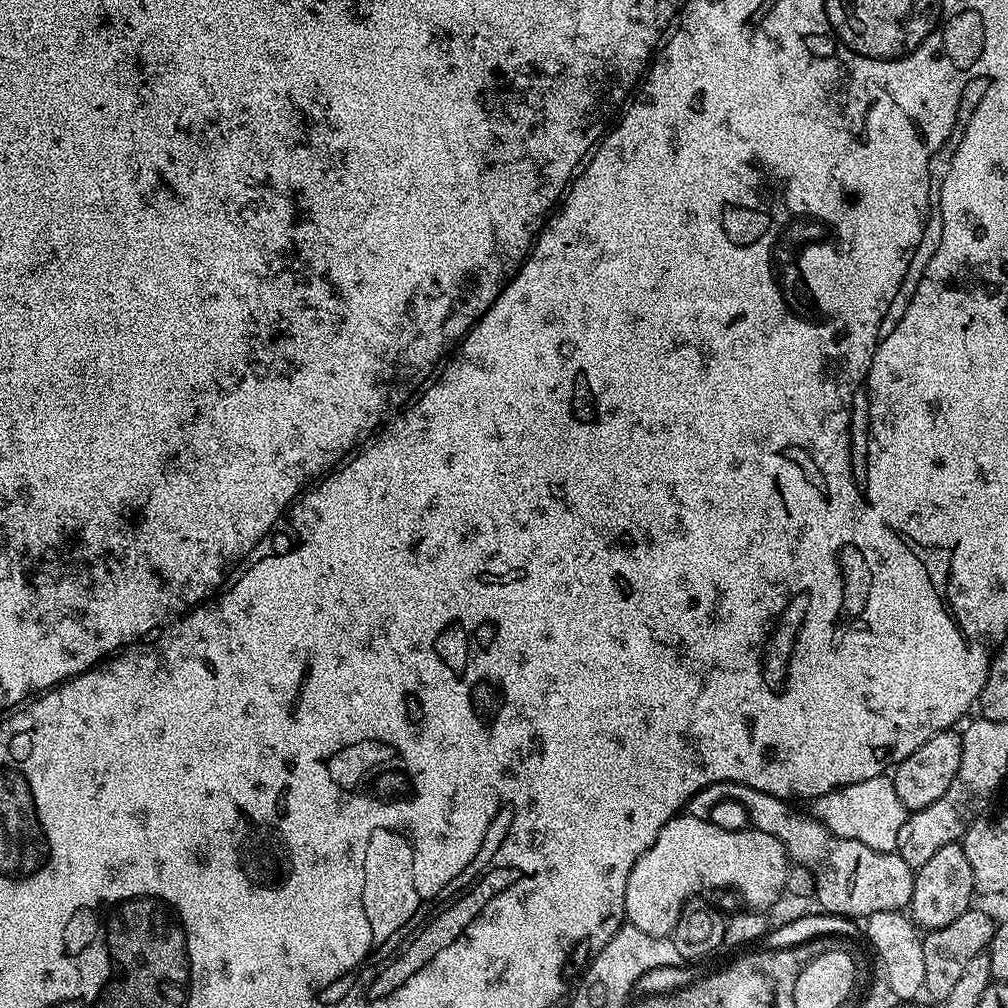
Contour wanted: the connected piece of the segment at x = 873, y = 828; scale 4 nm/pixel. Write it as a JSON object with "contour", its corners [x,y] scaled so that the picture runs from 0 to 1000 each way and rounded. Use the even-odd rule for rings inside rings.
{"contour":[[[880,769],[859,772],[859,776],[847,776],[817,790],[811,790],[805,802],[805,809],[818,817],[828,829],[850,833],[863,839],[863,843],[872,845],[889,844],[891,823],[895,823],[895,815],[899,815],[902,808],[895,796],[891,796],[891,784],[887,784]]]}

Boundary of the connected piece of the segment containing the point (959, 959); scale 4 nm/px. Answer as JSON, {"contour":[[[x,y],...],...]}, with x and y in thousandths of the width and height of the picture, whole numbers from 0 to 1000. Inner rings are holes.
{"contour":[[[969,899],[961,900],[959,905],[950,907],[942,919],[935,919],[918,924],[915,929],[915,950],[919,961],[916,983],[929,994],[936,994],[946,977],[950,974],[950,966],[954,966],[958,954],[970,945],[977,943],[984,936],[984,929],[988,925],[989,914],[984,913],[980,905],[975,905]]]}

